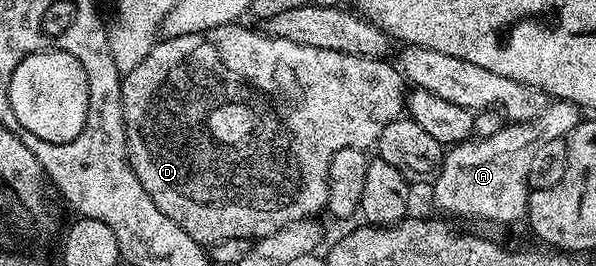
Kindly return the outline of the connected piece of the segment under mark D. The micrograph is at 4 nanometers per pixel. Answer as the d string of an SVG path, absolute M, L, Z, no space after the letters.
M240 22L223 24L205 32L182 34L173 40L167 38L161 39L150 50L150 54L146 54L146 58L142 58L138 62L138 66L134 66L134 70L123 73L120 81L120 85L122 86L122 118L124 119L126 142L128 143L128 165L134 170L138 182L142 182L142 190L146 190L146 194L150 194L154 206L158 206L158 210L162 210L162 214L166 214L166 218L170 218L178 226L182 226L182 230L186 230L186 234L190 234L190 238L194 238L194 242L198 242L201 246L220 244L223 240L248 240L247 242L255 242L263 236L274 234L282 230L284 226L290 226L299 220L312 220L316 218L319 212L323 213L325 211L328 202L328 167L330 166L330 158L334 154L338 154L338 150L342 150L343 148L368 150L371 144L373 147L379 141L382 130L386 130L386 126L390 126L390 122L401 119L402 113L406 108L406 81L400 75L400 69L396 67L395 63L389 62L384 58L371 60L365 56L342 54L338 50L318 50L314 46L298 46L298 42L290 42L286 38L269 36L263 31L260 31L261 33L255 32L254 29L243 28L242 25L243 23Z

